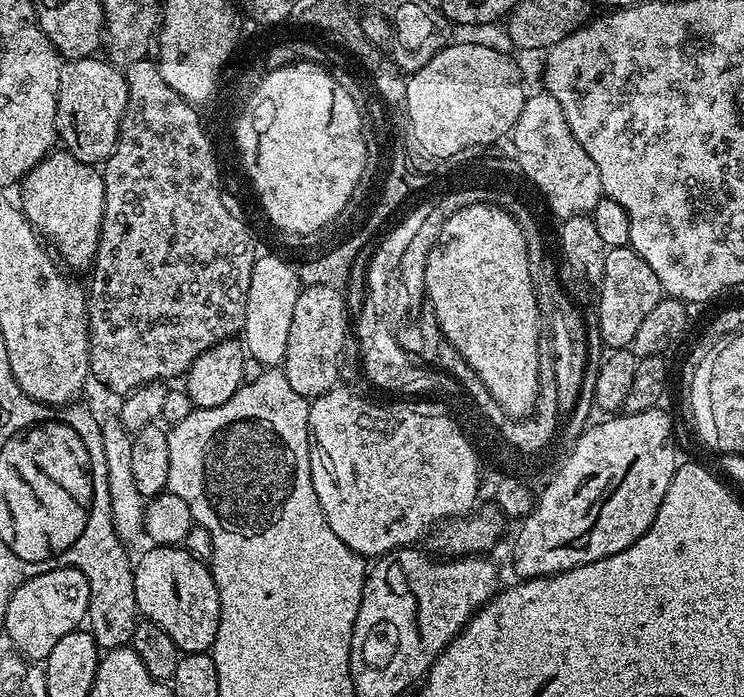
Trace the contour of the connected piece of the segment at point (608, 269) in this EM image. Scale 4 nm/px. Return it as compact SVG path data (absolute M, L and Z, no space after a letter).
M632 247L610 248L598 289L600 301L596 304L596 328L600 331L601 342L608 350L629 347L642 321L662 298L658 274L646 266L646 258L642 258Z

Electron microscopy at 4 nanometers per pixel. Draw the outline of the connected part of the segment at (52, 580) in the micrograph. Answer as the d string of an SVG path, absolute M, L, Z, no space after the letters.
M55 568L22 582L22 586L14 590L2 624L19 655L32 662L43 662L56 643L85 623L89 602L90 586L86 574L77 568Z

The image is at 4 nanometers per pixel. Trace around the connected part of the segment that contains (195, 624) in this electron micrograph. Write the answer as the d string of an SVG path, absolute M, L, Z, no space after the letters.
M180 546L149 549L134 564L134 594L139 615L162 626L181 653L208 652L220 625L220 599L211 567Z

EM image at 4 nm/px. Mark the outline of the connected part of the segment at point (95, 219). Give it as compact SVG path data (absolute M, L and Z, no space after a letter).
M53 150L19 181L19 188L19 208L41 237L51 245L55 255L69 269L91 269L104 217L104 177L101 169L79 161L67 150Z

